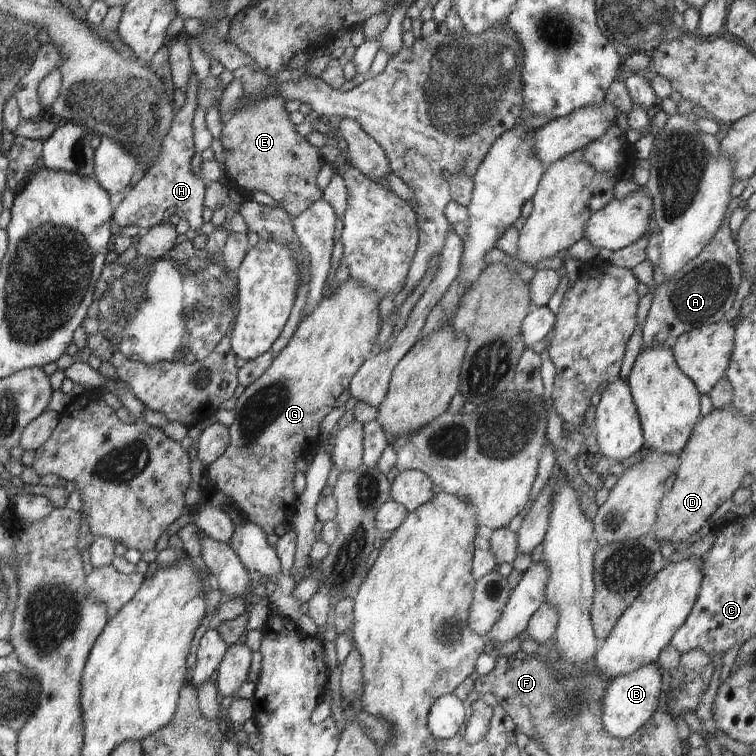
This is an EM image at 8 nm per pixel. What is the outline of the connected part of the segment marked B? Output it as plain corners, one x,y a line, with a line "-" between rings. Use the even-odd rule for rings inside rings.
650,663
625,675
614,677
603,696
603,716
601,720
604,728
617,739
625,739
640,730
658,708
660,696
661,672
658,664

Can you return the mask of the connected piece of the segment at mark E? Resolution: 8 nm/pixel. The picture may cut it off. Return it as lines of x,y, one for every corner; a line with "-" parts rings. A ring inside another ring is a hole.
277,94
263,95
262,99
238,109
227,122
223,123
218,139
224,152
225,181
232,180
236,188
249,190
250,193
262,191
271,196
291,217
297,217
311,204
323,198
323,192
316,185
316,176
326,159
319,155
318,148
310,145
305,137
296,133
295,124
290,121
288,111
284,110
285,103
286,101

